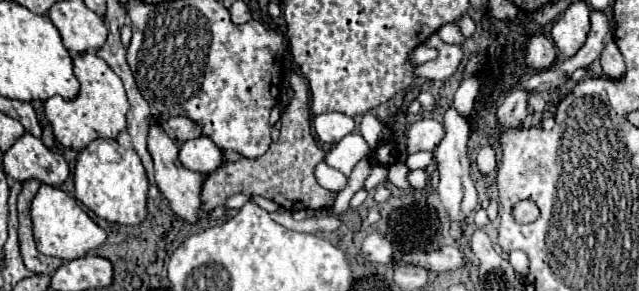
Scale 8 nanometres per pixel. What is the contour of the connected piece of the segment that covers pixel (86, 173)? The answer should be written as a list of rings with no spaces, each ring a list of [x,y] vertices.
[[[97,138],[87,144],[75,160],[75,198],[99,218],[117,224],[139,224],[147,214],[147,174],[133,150],[125,150],[117,140]]]

